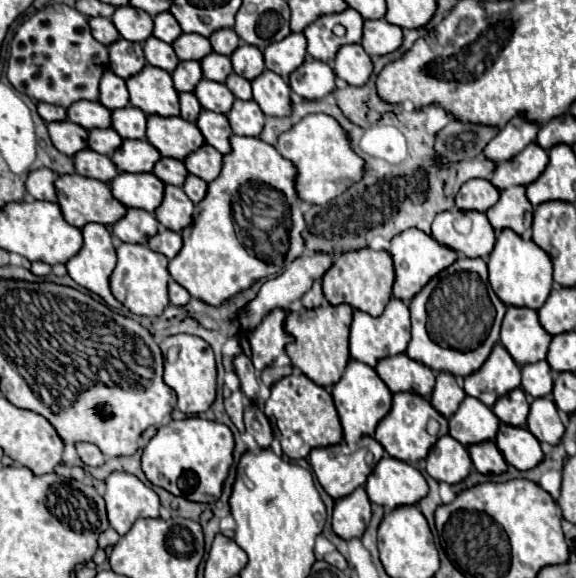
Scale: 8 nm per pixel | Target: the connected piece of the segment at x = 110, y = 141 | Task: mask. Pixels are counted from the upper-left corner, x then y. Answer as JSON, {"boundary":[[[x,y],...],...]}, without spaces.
{"boundary":[[[93,129],[93,131],[89,131],[87,143],[93,151],[97,151],[101,155],[113,155],[113,151],[117,151],[117,147],[121,147],[123,139],[113,129]]]}

